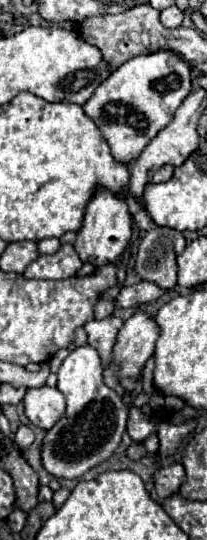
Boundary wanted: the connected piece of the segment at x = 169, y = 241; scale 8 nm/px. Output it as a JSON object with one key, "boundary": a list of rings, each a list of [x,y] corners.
{"boundary":[[[154,228],[146,232],[138,246],[136,270],[142,280],[156,282],[160,288],[172,288],[176,284],[176,256],[186,248],[186,240],[180,232],[170,228]]]}

